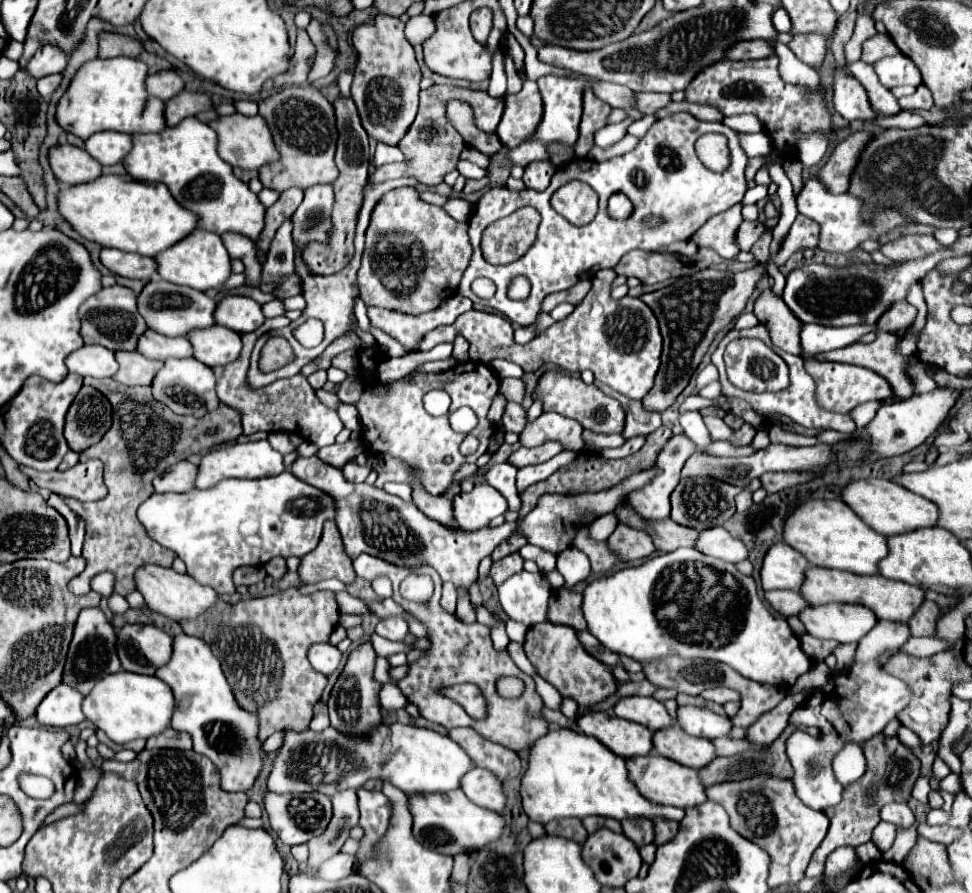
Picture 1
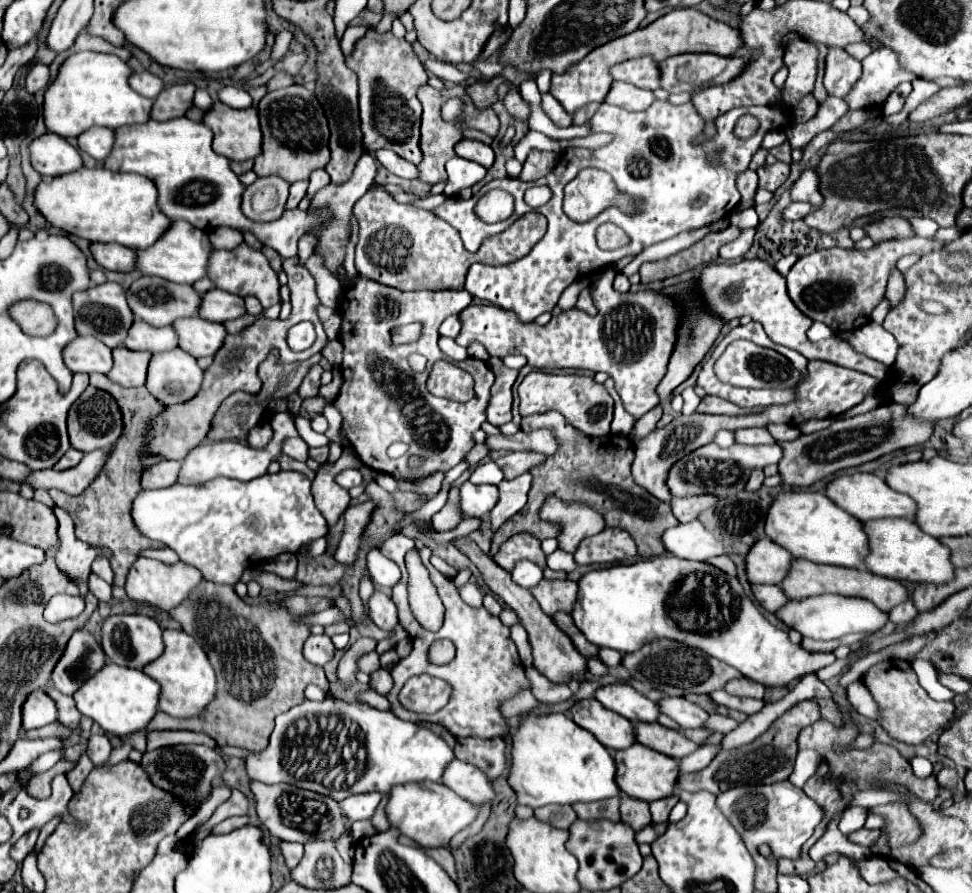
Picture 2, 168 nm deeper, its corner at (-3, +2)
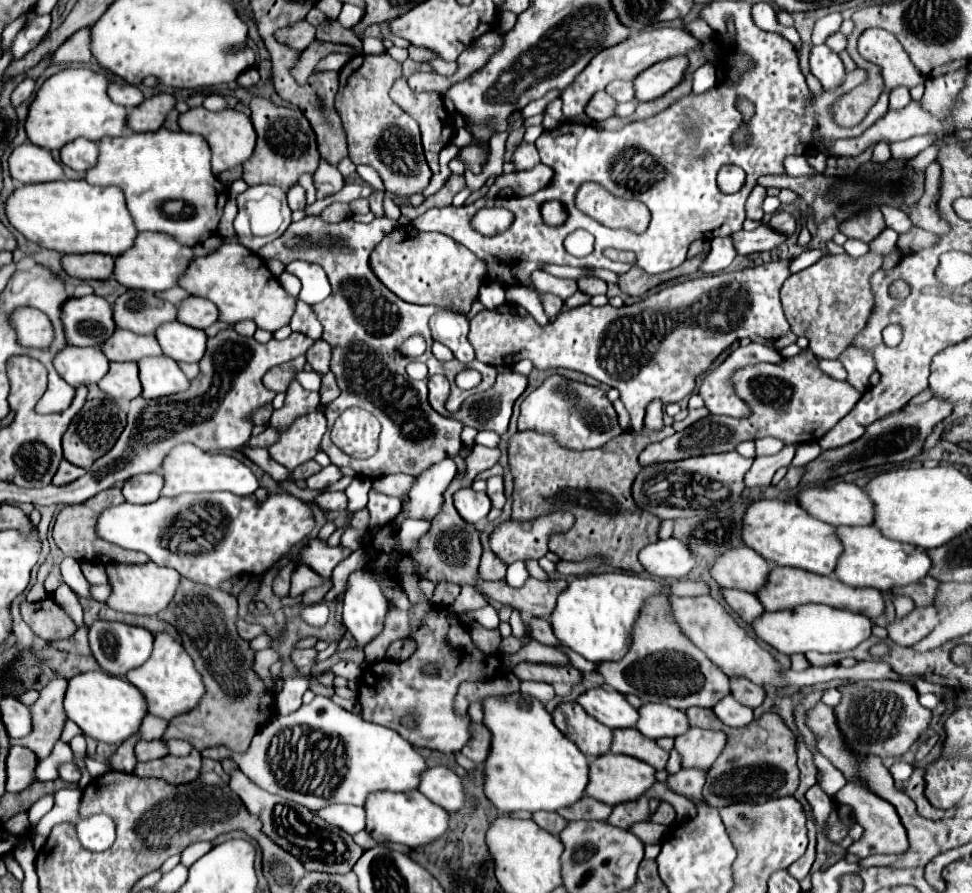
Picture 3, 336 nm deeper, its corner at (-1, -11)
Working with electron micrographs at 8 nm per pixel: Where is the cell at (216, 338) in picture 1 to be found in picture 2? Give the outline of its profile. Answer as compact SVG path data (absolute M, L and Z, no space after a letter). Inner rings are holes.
M200 316L188 320L176 320L176 334L180 336L180 348L192 354L194 358L216 356L216 352L224 346L224 336L228 336L226 328L216 322L204 322Z

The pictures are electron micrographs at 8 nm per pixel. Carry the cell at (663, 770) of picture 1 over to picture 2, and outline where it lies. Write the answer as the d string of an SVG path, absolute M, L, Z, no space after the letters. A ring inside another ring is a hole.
M636 742L632 744L630 748L626 750L618 750L618 752L612 752L614 760L616 760L616 782L618 782L618 788L630 796L630 798L636 798L636 800L646 800L646 802L654 802L654 800L660 800L660 798L668 798L672 796L672 788L680 776L680 766L674 758L670 756L664 756L656 750L650 750L648 746Z

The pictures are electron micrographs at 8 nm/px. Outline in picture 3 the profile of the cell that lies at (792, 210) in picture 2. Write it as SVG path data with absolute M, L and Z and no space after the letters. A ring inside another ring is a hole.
M760 225L754 231L736 231L730 235L734 249L738 255L750 255L750 253L760 253L760 251L770 251L776 249L780 243L784 243L786 239L782 237L782 233L778 231L770 231L770 227Z

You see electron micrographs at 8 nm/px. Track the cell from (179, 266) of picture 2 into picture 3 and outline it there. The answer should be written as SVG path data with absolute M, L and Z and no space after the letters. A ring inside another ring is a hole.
M144 231L136 235L134 245L130 249L114 257L112 277L124 287L144 289L144 291L164 291L178 285L180 273L190 265L192 259L194 259L194 251L190 247L178 245L178 241L174 241L172 237L166 237L164 233Z

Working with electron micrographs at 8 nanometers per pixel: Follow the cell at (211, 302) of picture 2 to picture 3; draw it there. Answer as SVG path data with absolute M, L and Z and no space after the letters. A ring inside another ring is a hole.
M188 297L178 303L178 321L186 323L196 329L206 329L218 319L218 309L202 299L202 297Z

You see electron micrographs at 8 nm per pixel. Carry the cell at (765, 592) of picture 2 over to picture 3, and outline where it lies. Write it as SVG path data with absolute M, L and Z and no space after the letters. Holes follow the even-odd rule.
M722 589L722 597L730 605L730 609L738 613L746 623L752 623L760 613L764 613L760 601L752 593L738 589Z

